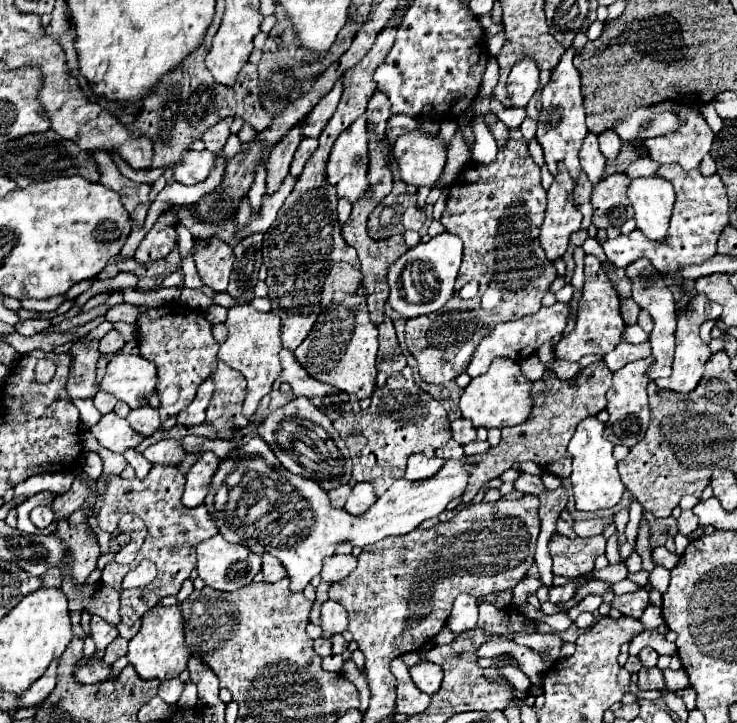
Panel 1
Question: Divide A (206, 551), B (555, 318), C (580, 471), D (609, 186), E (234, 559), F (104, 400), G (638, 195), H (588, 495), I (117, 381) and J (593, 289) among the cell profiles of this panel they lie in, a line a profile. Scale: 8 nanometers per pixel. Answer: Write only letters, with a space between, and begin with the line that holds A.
A E
B
C H
D
F
G
I
J

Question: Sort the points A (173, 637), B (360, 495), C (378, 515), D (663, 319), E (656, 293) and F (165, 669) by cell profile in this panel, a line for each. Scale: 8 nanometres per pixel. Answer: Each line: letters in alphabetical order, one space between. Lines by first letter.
A F
B
C
D E

